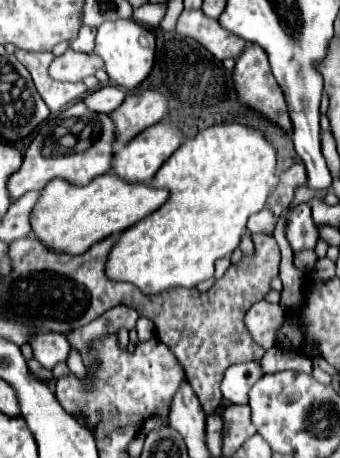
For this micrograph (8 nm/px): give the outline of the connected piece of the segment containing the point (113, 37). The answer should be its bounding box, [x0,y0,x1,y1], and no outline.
[94,19,156,89]

